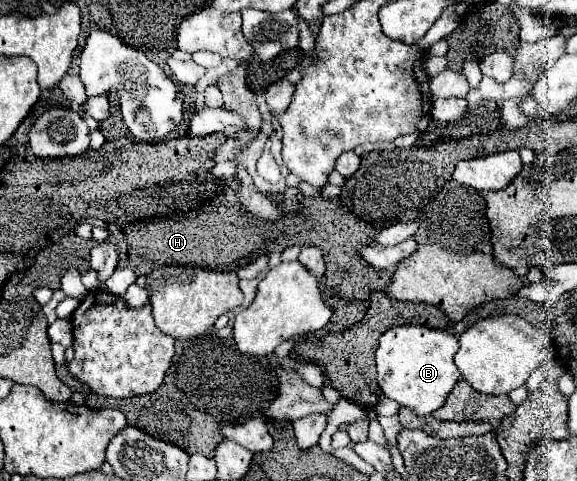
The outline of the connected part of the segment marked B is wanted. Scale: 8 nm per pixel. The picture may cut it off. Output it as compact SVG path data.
M403 325L385 331L379 337L379 347L375 351L377 381L383 395L395 399L401 407L411 407L419 417L431 415L445 405L447 395L461 377L453 363L457 349L459 339L453 333L429 329L425 325Z

